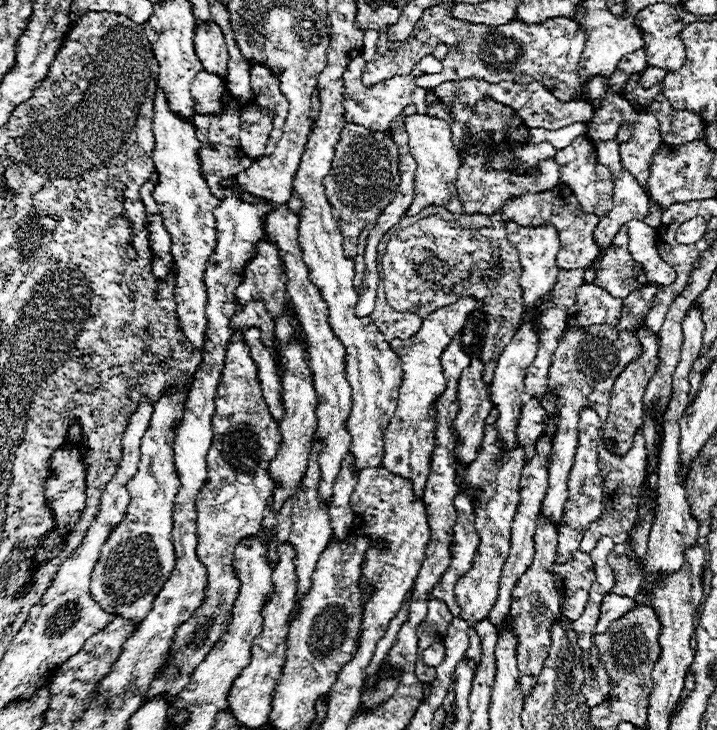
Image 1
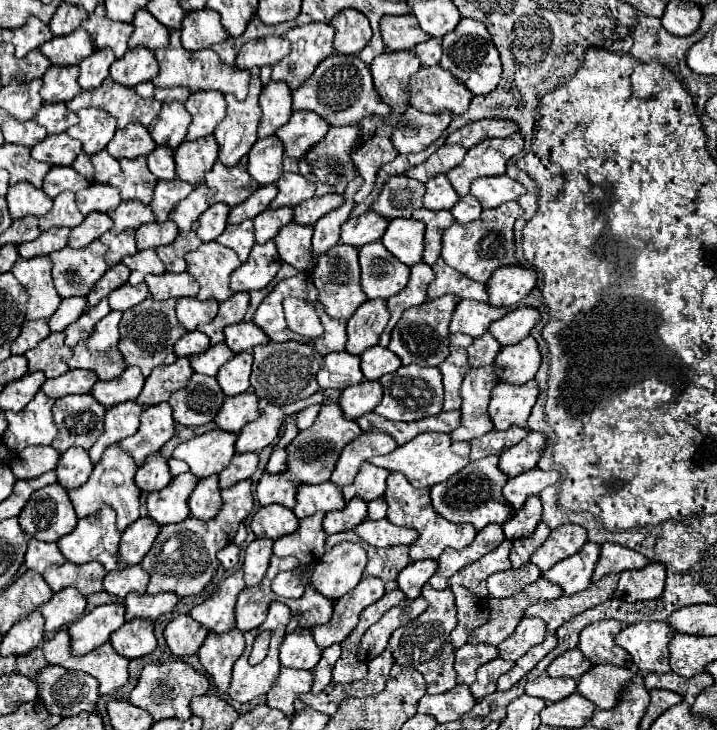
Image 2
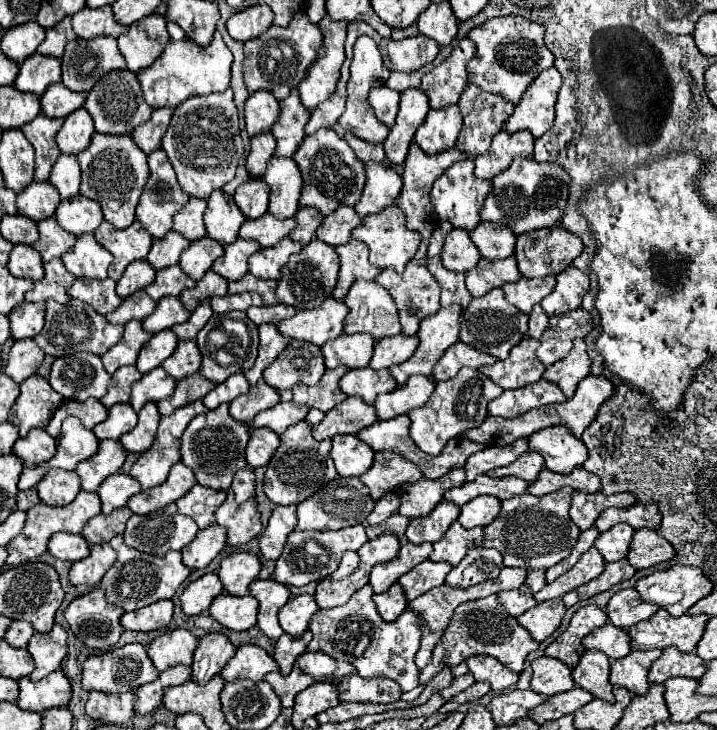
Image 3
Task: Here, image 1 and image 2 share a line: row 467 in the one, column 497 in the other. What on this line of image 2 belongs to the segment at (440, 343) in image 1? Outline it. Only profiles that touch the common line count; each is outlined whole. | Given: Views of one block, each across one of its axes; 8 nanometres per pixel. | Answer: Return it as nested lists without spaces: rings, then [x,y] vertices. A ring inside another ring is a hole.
[[[534,380],[526,384],[506,384],[500,382],[492,388],[490,396],[490,418],[496,430],[508,430],[510,426],[526,428],[532,406],[538,398],[538,386]]]

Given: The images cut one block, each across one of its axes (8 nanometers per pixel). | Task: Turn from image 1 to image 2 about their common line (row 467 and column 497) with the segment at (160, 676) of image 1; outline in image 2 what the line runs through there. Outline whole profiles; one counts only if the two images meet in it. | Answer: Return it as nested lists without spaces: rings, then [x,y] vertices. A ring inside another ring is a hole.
[[[508,202],[498,206],[496,210],[484,210],[476,222],[468,224],[452,224],[444,230],[442,236],[442,258],[454,270],[466,274],[468,278],[486,284],[490,274],[502,266],[516,264],[514,258],[514,234],[512,226],[516,218],[522,216],[522,208],[518,202]]]

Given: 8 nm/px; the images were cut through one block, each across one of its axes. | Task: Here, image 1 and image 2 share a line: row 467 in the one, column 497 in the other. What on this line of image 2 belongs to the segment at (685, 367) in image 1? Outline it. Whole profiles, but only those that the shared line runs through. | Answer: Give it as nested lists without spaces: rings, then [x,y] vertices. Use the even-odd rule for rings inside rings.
[[[496,658],[496,660],[488,662],[488,664],[482,664],[476,670],[476,682],[470,686],[472,696],[478,700],[478,698],[484,698],[484,696],[492,694],[496,690],[498,676],[506,674],[512,666],[514,666],[514,662],[506,662],[502,658]]]

